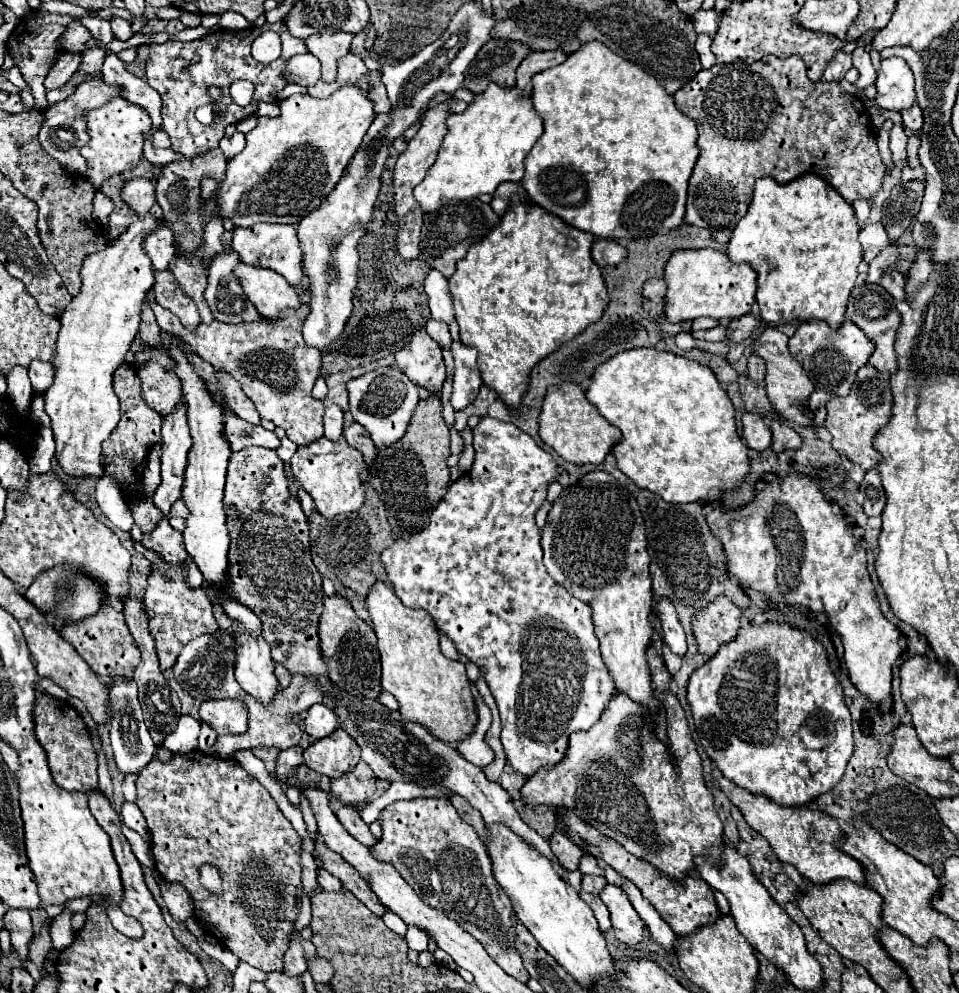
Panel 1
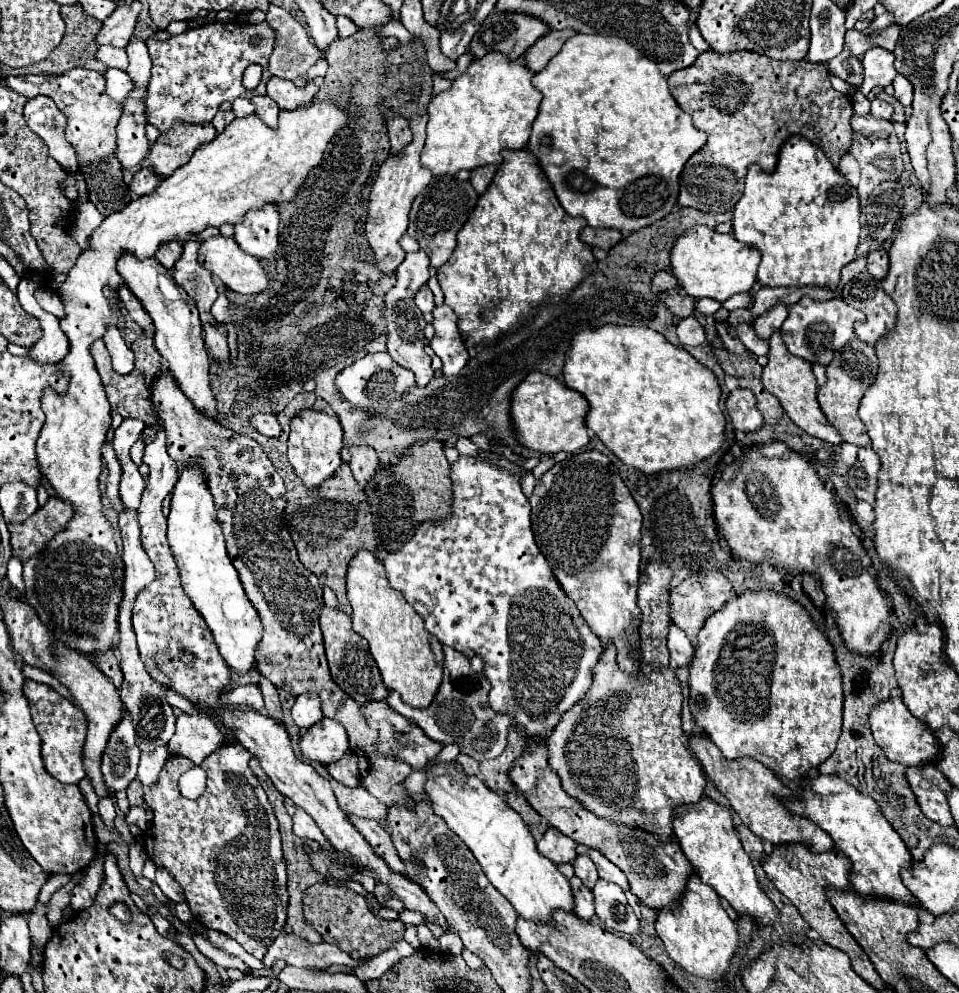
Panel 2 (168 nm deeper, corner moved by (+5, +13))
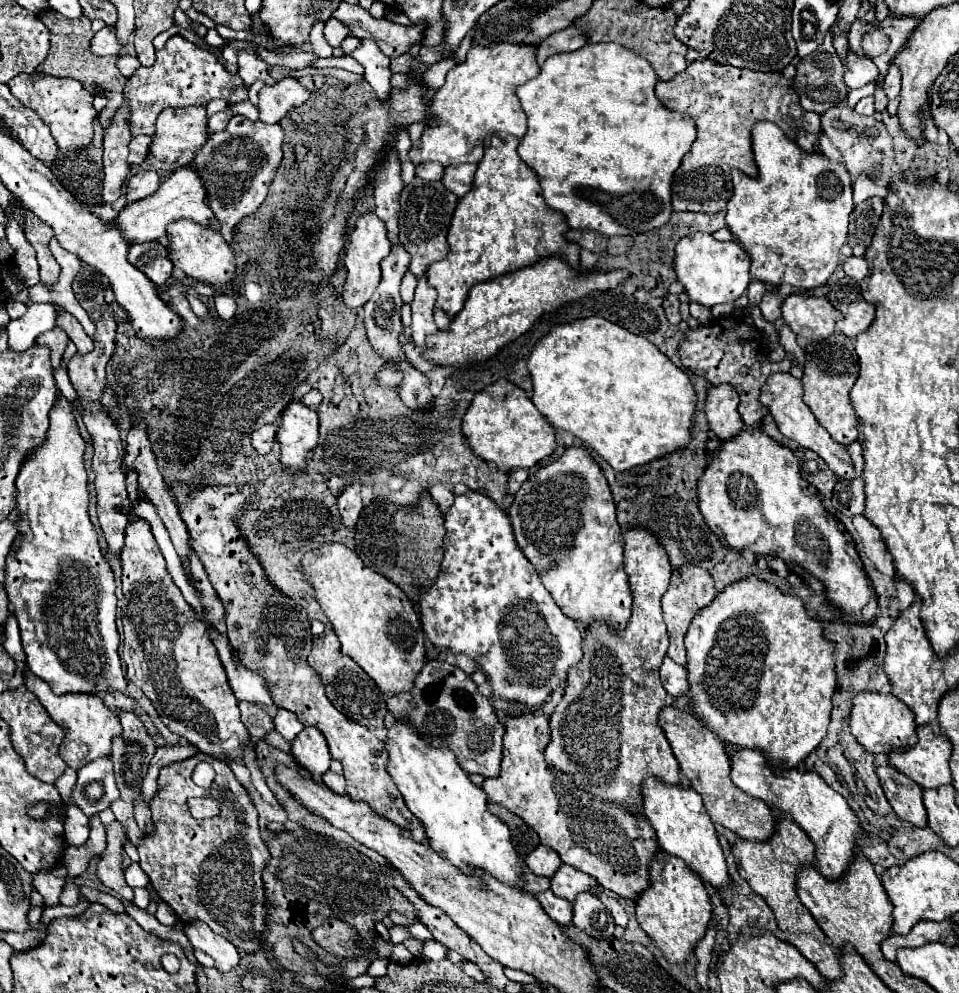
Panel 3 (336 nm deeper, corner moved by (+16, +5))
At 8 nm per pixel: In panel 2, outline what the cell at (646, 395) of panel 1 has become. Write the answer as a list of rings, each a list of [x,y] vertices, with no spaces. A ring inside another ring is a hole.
[[[601,324],[577,332],[565,356],[563,382],[585,396],[589,412],[585,426],[627,466],[645,474],[695,466],[717,452],[725,440],[725,416],[719,408],[721,388],[717,376],[699,364],[685,348],[673,346],[663,334],[647,326]]]

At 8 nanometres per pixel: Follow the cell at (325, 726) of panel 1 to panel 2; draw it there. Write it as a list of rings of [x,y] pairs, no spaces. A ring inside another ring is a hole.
[[[301,694],[295,698],[295,704],[291,708],[291,716],[293,722],[299,728],[311,728],[313,724],[317,724],[323,718],[323,712],[319,710],[319,698],[315,698],[315,694]]]

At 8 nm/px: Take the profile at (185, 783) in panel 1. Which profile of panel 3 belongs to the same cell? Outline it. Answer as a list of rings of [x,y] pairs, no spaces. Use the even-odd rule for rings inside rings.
[[[204,752],[164,766],[158,778],[158,796],[152,798],[150,810],[154,832],[142,838],[138,854],[140,868],[148,874],[158,896],[172,906],[182,924],[202,920],[240,952],[252,954],[262,950],[260,934],[264,934],[264,914],[268,914],[262,872],[270,854],[260,836],[256,806],[230,766]],[[202,760],[216,770],[210,788],[200,788],[192,782],[192,770]],[[192,796],[214,798],[220,804],[220,814],[206,820],[192,818],[186,806],[186,800]]]

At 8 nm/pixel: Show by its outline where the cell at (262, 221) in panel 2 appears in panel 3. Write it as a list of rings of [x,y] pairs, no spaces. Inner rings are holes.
[[[232,116],[228,126],[218,134],[210,134],[202,150],[196,154],[192,166],[196,166],[196,170],[204,178],[204,184],[208,188],[210,208],[214,210],[222,226],[222,236],[228,244],[232,244],[234,230],[240,224],[240,220],[254,214],[258,206],[264,202],[268,194],[268,186],[274,180],[276,168],[282,160],[282,148],[280,148],[282,138],[284,138],[284,130],[280,124],[266,124],[262,120],[252,122],[244,116]],[[250,134],[274,134],[274,158],[270,156],[266,158],[258,150],[250,150],[250,146],[256,148],[258,144],[256,138],[250,138]]]

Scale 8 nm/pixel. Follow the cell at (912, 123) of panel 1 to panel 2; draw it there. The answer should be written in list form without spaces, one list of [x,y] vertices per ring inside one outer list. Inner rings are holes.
[[[897,74],[897,76],[895,76],[893,88],[895,88],[895,94],[893,94],[893,96],[895,96],[903,106],[911,106],[913,86],[911,86],[911,82],[909,82],[903,74]]]

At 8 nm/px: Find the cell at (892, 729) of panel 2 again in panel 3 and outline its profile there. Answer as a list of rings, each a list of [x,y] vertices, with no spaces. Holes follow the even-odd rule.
[[[862,692],[852,700],[850,712],[850,730],[856,740],[870,752],[870,754],[890,754],[896,748],[914,746],[916,738],[916,722],[912,710],[900,702],[892,694],[876,694],[876,692]]]

